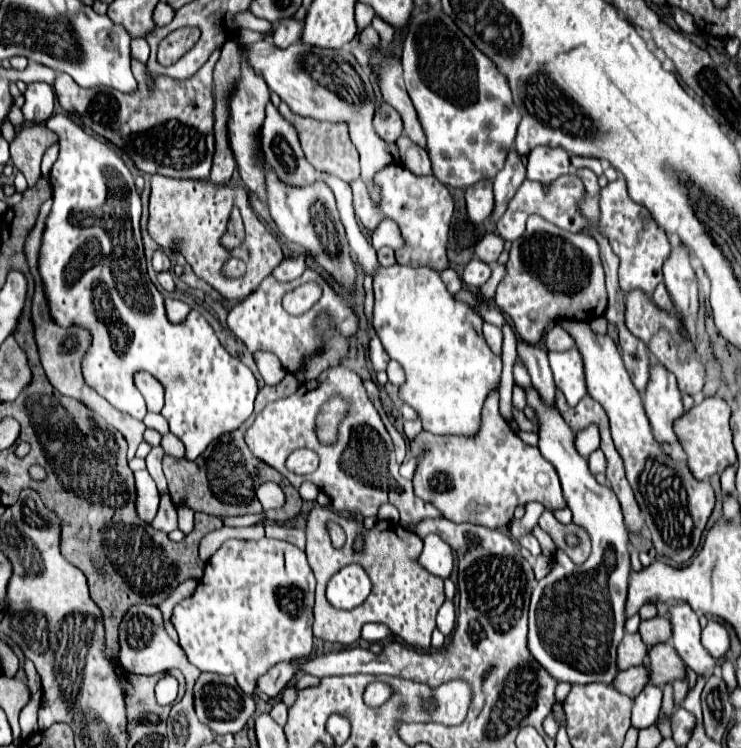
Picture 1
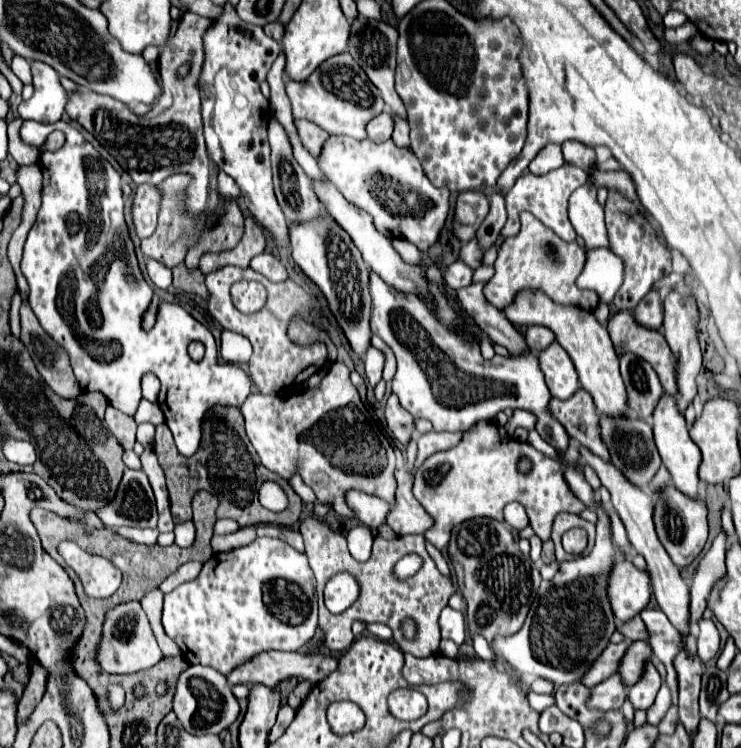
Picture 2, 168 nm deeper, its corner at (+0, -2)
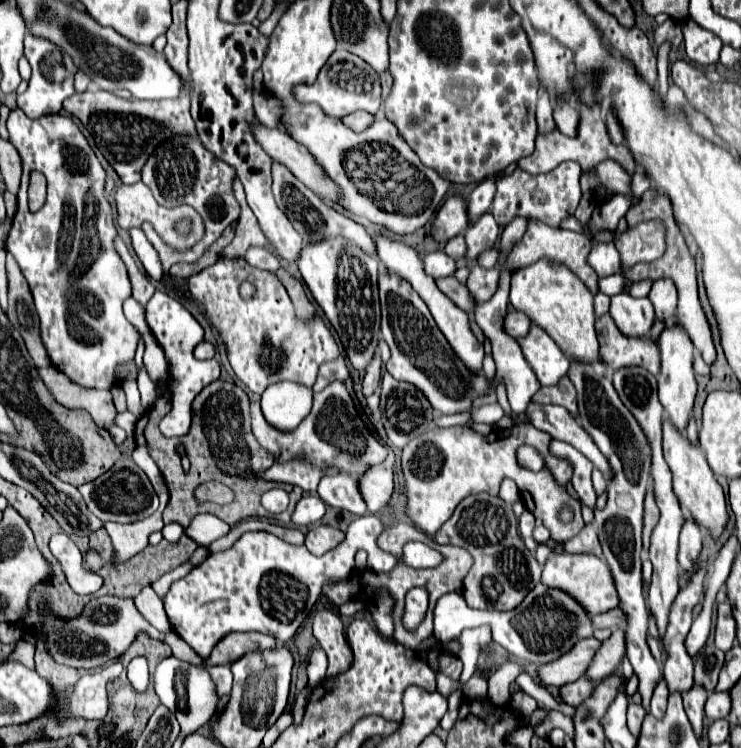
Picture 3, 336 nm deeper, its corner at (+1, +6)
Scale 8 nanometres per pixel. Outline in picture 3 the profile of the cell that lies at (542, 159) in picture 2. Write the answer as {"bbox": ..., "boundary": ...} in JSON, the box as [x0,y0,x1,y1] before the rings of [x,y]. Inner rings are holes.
{"bbox":[537,91,555,135],"boundary":[[[541,91],[539,103],[537,103],[537,125],[539,125],[537,133],[541,133],[541,135],[547,135],[555,129],[552,99],[545,91]]]}

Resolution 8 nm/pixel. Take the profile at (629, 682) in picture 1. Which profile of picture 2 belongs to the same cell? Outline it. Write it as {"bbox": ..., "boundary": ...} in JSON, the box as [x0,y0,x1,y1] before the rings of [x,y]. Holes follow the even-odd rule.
{"bbox":[588,675,624,711],"boundary":[[[612,675],[610,679],[594,685],[590,689],[588,697],[588,709],[598,709],[598,711],[612,711],[620,709],[624,703],[624,685],[620,683],[618,675]]]}

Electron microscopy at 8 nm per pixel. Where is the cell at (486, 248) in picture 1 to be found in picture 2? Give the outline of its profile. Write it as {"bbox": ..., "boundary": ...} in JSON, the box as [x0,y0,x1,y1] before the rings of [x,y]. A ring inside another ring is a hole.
{"bbox":[460,239,482,269],"boundary":[[[472,239],[472,241],[468,241],[468,243],[462,245],[462,249],[460,249],[460,261],[464,261],[464,263],[466,263],[468,267],[472,267],[472,269],[480,267],[482,251],[480,251],[476,239]]]}

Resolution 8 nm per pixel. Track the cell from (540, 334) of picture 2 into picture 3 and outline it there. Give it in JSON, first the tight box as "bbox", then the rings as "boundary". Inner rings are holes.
{"bbox":[505,311,531,337],"boundary":[[[509,311],[505,317],[505,331],[513,337],[523,337],[527,335],[531,327],[531,319],[527,319],[527,315],[523,315],[521,311]]]}

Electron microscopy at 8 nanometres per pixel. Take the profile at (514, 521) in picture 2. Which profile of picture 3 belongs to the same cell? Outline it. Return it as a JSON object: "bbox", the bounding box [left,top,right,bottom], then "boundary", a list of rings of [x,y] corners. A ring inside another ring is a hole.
{"bbox":[499,481,519,505],"boundary":[[[503,481],[501,491],[499,491],[499,497],[501,497],[505,503],[509,503],[509,505],[517,503],[517,501],[519,501],[519,489],[517,489],[517,485],[515,485],[513,481]]]}

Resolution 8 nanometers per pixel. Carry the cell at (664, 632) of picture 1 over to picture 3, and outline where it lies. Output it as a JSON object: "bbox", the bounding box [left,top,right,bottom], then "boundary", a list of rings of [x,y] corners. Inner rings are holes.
{"bbox":[593,609,627,629],"boundary":[[[611,609],[603,615],[593,615],[593,625],[599,629],[615,629],[615,627],[625,627],[627,625],[627,617],[623,615],[621,609]]]}

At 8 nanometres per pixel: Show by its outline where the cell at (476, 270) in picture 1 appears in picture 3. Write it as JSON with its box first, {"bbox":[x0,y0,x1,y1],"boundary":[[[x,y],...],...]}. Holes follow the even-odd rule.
{"bbox":[423,251,457,279],"boundary":[[[435,251],[435,253],[425,255],[423,263],[425,263],[427,275],[431,275],[433,279],[451,277],[451,275],[455,275],[455,271],[457,271],[455,261],[453,261],[449,255],[445,255],[443,251]]]}

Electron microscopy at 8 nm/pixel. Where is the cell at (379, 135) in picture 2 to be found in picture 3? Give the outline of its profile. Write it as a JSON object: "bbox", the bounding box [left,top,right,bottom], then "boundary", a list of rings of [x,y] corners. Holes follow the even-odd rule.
{"bbox":[343,111,375,133],"boundary":[[[355,111],[355,113],[347,115],[347,117],[343,117],[343,123],[347,123],[347,127],[351,127],[357,133],[371,127],[373,121],[375,121],[375,115],[367,113],[367,111]]]}

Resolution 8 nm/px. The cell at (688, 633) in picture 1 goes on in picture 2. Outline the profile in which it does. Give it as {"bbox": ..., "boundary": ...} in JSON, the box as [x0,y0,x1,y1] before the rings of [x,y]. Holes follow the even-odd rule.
{"bbox":[578,447,688,635],"boundary":[[[578,447],[580,457],[586,461],[586,465],[590,465],[596,475],[600,477],[602,485],[610,491],[612,495],[612,505],[618,511],[626,531],[628,531],[628,539],[632,543],[632,547],[646,559],[648,563],[648,573],[652,579],[652,591],[654,597],[660,605],[660,609],[666,613],[666,617],[670,619],[670,623],[682,633],[688,635],[688,585],[680,575],[680,569],[672,563],[670,555],[666,553],[666,549],[662,547],[658,535],[656,535],[656,527],[654,527],[654,499],[650,493],[632,487],[632,483],[628,483],[628,479],[624,479],[624,475],[620,471],[616,471],[616,467],[612,467],[612,463],[600,459],[598,455],[594,455],[590,449],[586,447]]]}

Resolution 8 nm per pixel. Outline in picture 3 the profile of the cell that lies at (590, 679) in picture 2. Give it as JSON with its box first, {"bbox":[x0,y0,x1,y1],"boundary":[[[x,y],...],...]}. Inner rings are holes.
{"bbox":[539,637,599,687],"boundary":[[[587,637],[579,641],[567,655],[559,657],[553,663],[541,665],[539,675],[545,685],[559,685],[563,687],[565,683],[571,683],[579,677],[585,675],[587,667],[591,665],[591,659],[595,657],[595,651],[599,651],[599,639]]]}

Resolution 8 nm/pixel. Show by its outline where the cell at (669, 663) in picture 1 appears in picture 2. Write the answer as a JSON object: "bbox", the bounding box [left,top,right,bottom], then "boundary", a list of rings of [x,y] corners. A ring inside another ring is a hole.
{"bbox":[618,641,652,687],"boundary":[[[636,641],[626,649],[618,665],[618,675],[622,677],[622,683],[626,687],[632,687],[632,683],[640,679],[640,671],[644,669],[644,659],[650,659],[650,657],[652,657],[652,651],[646,641]]]}

